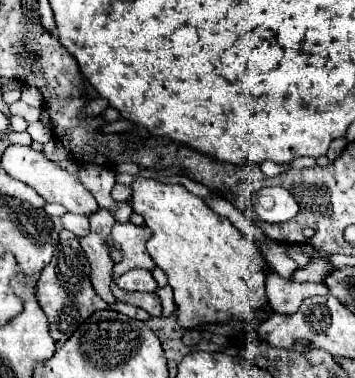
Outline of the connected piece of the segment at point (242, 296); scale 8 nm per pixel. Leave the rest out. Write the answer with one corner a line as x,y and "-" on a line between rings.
138,176
130,188
130,206
152,230
146,248
152,262
168,276
182,328
228,320
230,316
254,318
262,314
262,306
266,304
266,272
260,252
250,238
240,234
230,220
214,214
204,200
180,184
164,184

